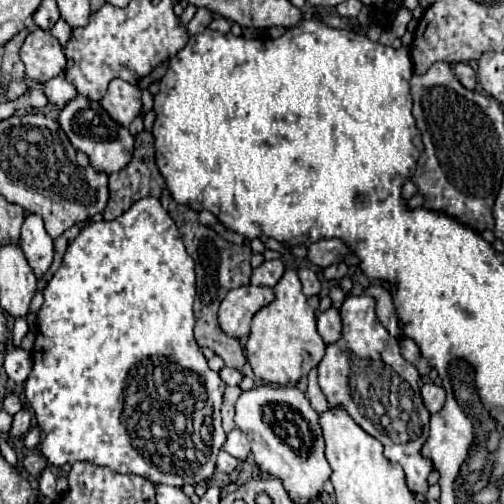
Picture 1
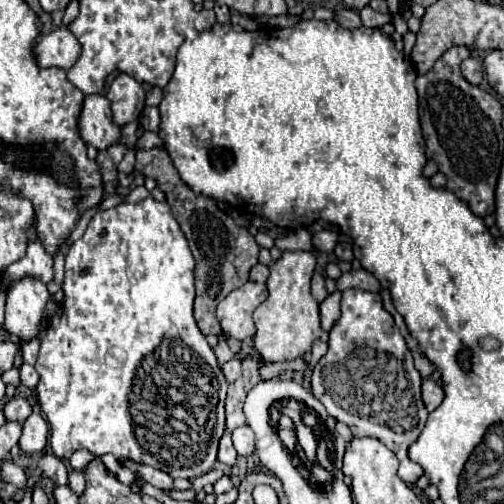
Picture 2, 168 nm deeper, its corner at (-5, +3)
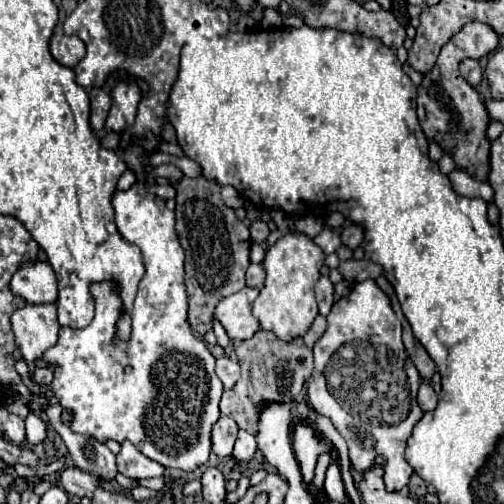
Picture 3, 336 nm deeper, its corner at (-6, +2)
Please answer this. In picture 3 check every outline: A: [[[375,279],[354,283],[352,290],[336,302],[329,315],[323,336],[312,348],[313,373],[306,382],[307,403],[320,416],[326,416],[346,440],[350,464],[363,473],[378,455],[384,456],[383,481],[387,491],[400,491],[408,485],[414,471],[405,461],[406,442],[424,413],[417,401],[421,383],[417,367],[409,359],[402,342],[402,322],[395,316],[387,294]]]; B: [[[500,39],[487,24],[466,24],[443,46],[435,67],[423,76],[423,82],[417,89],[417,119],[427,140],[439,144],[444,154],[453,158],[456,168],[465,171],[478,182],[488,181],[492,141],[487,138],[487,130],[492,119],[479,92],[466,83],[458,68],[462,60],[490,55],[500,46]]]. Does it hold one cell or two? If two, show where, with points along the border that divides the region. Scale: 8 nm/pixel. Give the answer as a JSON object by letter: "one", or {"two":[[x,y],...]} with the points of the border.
{"A":"one","B":"one"}

